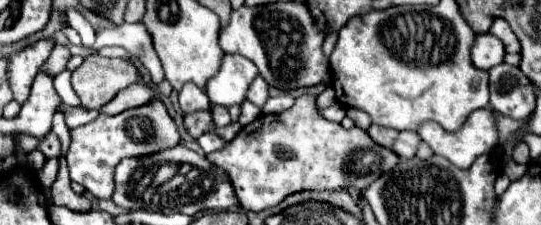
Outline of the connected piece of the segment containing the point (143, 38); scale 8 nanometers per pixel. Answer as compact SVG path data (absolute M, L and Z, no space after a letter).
M113 24L111 28L97 28L95 30L95 44L91 46L91 52L97 52L103 46L121 46L131 52L131 56L139 58L141 64L151 72L151 82L159 84L165 74L159 64L159 58L153 50L153 40L147 28L137 24Z

